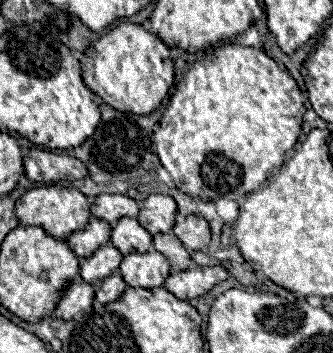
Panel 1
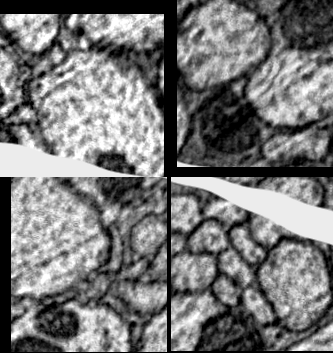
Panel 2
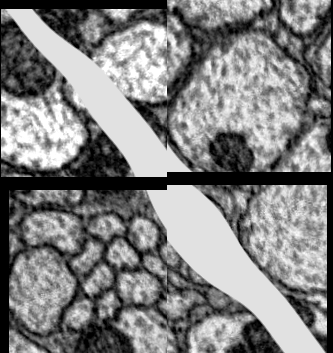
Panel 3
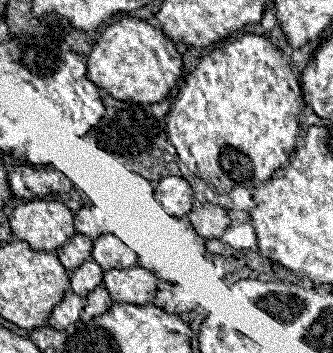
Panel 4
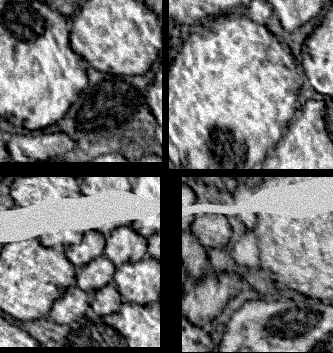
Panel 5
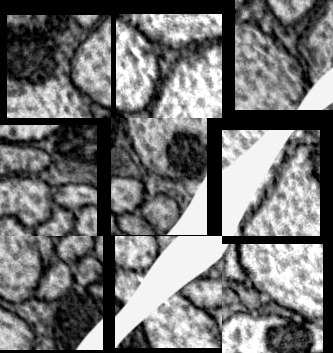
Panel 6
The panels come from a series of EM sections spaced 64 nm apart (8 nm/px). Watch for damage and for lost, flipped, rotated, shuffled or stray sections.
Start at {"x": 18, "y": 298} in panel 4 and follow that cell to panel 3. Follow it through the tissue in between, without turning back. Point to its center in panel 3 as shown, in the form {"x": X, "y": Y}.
{"x": 41, "y": 284}

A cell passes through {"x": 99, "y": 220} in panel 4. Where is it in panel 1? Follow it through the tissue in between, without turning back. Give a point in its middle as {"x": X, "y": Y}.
{"x": 111, "y": 207}

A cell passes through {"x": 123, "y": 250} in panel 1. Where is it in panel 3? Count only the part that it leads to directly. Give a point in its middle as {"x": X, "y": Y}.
{"x": 121, "y": 254}

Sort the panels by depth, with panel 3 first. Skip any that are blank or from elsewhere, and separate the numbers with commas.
3, 2, 6, 1, 5, 4

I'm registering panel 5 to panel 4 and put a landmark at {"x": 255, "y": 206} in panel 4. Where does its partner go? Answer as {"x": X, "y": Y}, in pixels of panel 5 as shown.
{"x": 258, "y": 224}

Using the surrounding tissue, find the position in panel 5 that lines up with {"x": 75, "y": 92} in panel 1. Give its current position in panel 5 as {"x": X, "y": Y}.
{"x": 60, "y": 56}

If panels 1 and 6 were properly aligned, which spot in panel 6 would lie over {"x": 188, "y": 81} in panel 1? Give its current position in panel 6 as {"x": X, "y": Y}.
{"x": 174, "y": 78}

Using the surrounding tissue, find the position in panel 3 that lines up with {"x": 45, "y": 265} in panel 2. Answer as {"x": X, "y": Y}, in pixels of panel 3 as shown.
{"x": 295, "y": 261}

